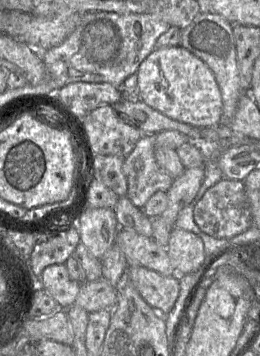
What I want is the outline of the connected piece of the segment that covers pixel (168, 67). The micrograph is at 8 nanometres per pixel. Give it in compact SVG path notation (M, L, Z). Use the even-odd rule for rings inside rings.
M180 45L155 48L142 61L137 70L137 95L145 104L173 120L198 128L220 123L222 96L212 71L201 59Z

